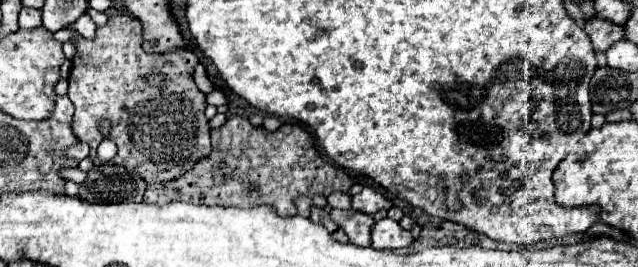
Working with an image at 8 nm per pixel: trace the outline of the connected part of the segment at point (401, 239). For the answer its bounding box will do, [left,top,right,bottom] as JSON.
[372,219,412,249]

